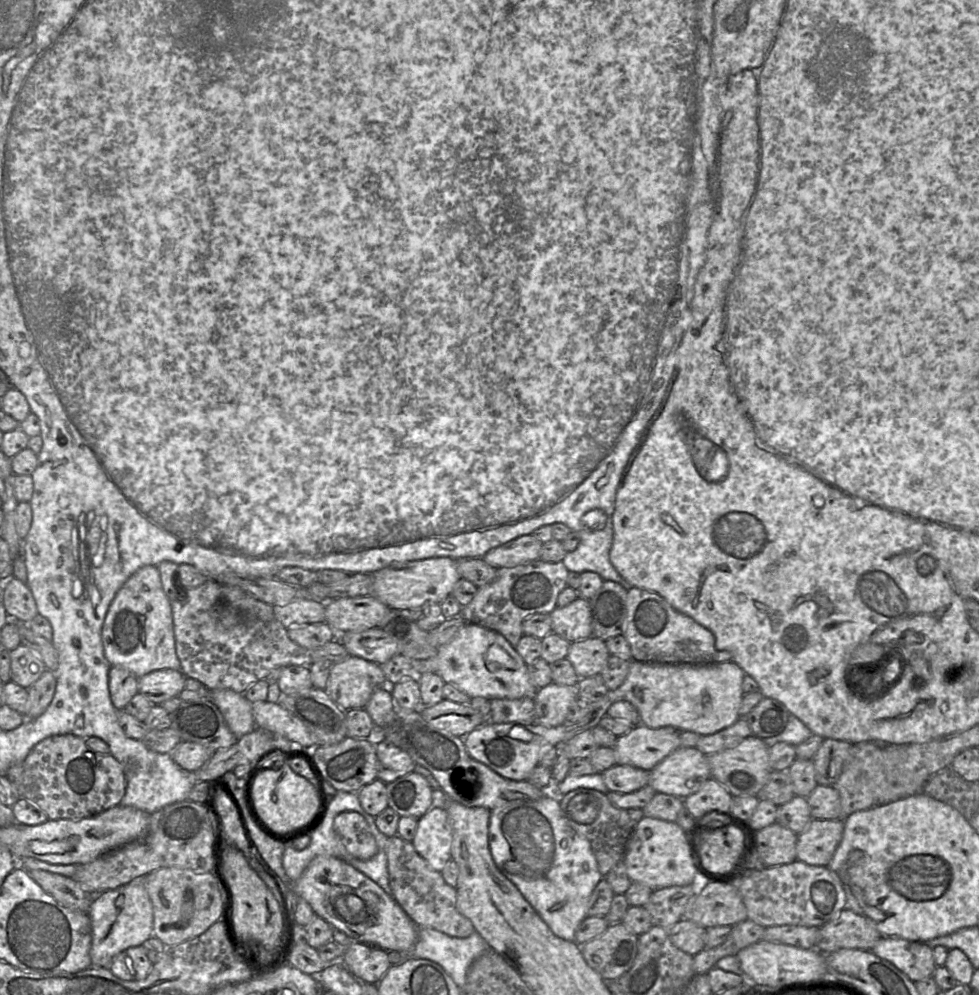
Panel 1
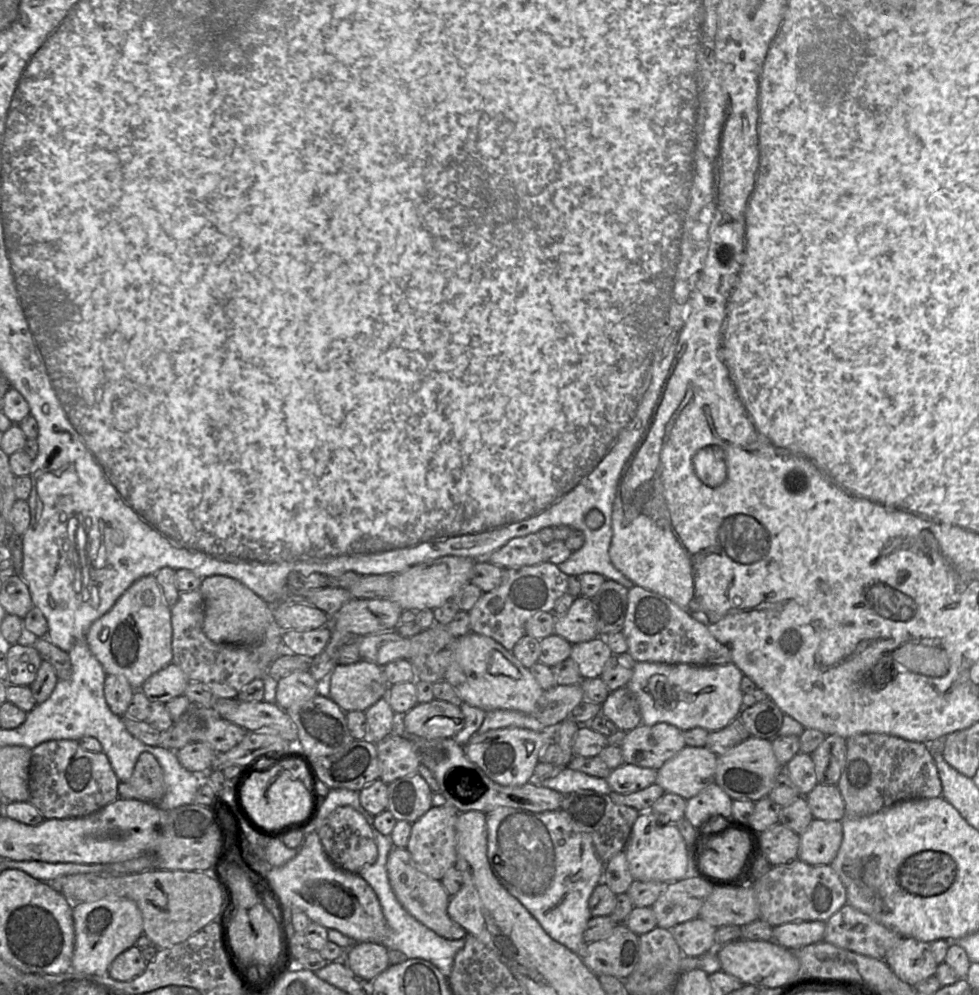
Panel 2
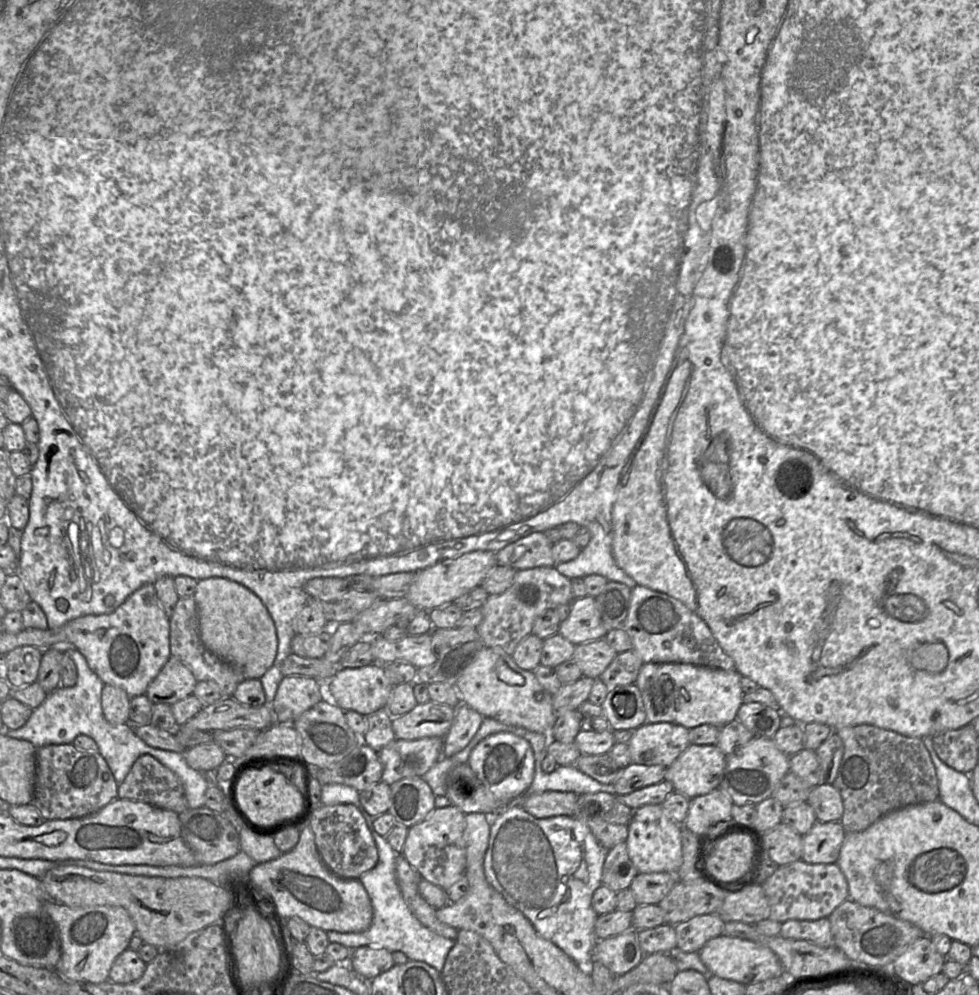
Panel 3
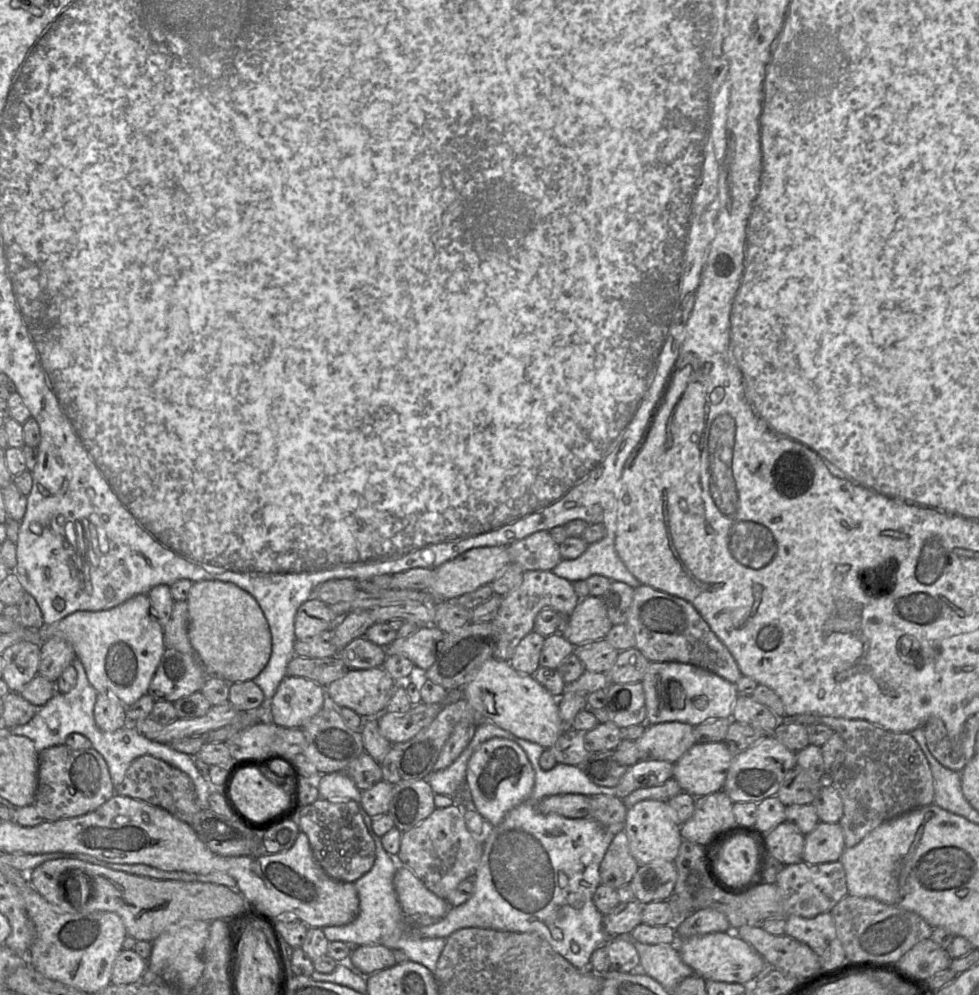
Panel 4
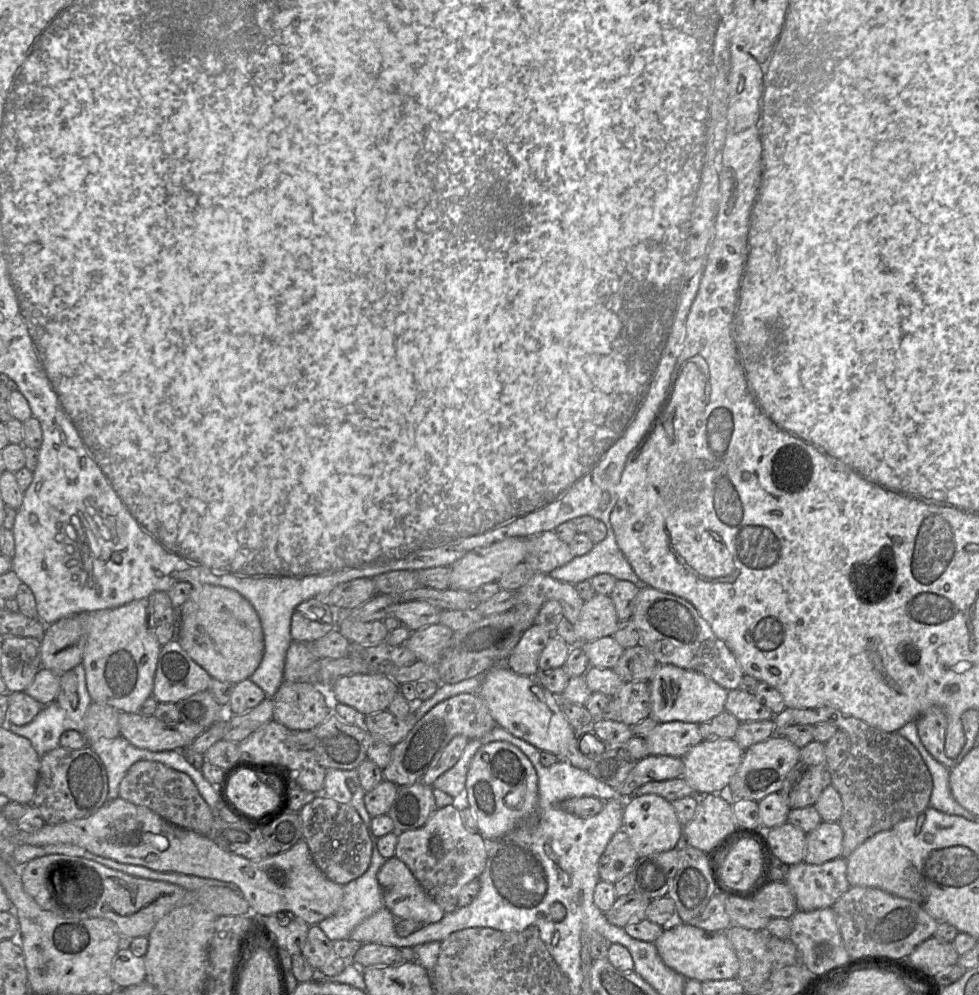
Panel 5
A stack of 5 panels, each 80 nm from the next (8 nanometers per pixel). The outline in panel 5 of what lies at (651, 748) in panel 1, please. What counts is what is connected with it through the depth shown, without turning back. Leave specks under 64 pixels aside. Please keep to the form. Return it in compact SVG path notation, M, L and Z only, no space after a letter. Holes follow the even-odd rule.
M682 721L658 723L645 737L649 755L684 757L703 741L699 724Z

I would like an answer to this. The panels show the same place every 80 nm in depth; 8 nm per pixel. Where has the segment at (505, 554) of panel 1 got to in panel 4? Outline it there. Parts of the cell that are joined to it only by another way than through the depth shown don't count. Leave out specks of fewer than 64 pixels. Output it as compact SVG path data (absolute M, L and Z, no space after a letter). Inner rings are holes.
M539 531L507 546L511 563L517 563L524 570L551 571L562 560L559 545L551 537L549 531Z

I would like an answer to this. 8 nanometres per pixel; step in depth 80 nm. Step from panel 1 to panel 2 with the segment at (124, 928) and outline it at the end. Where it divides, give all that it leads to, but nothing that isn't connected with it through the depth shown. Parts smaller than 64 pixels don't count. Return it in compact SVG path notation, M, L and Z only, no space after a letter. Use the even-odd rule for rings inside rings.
M108 897L94 902L74 903L75 934L71 970L88 975L106 975L113 960L135 946L143 935L143 918L137 904L127 898Z

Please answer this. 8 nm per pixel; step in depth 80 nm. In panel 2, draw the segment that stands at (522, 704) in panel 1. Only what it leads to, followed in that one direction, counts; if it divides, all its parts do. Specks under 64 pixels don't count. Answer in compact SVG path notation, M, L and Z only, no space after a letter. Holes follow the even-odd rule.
M494 710L486 712L484 721L476 734L483 734L492 729L500 728L523 728L532 731L541 731L542 724L535 715L529 715L513 710Z

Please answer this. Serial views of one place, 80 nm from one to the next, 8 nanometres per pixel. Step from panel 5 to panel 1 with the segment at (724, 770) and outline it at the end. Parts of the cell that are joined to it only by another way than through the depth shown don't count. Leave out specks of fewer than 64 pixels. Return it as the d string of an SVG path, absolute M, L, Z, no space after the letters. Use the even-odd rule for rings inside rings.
M680 747L649 771L649 782L656 793L676 796L682 800L697 792L711 777L708 756L696 747Z

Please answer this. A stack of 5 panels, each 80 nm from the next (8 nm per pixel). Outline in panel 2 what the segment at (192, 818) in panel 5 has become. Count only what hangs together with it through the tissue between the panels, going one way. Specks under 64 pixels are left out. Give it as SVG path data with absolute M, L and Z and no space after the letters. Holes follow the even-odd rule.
M149 752L139 755L130 779L118 784L118 798L123 799L158 804L165 793L166 784L163 769Z

